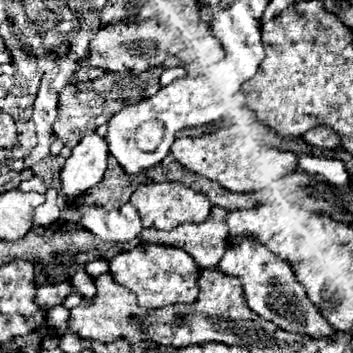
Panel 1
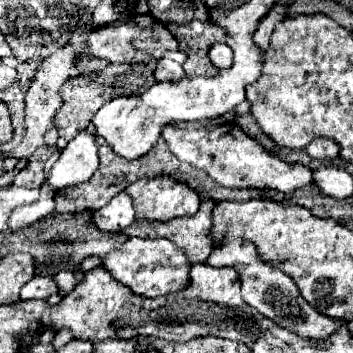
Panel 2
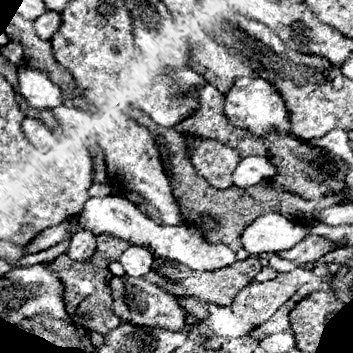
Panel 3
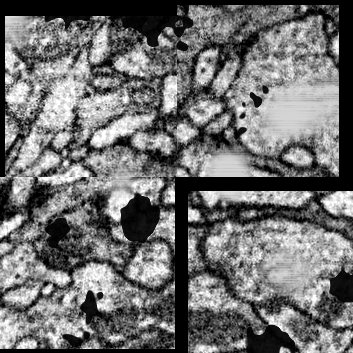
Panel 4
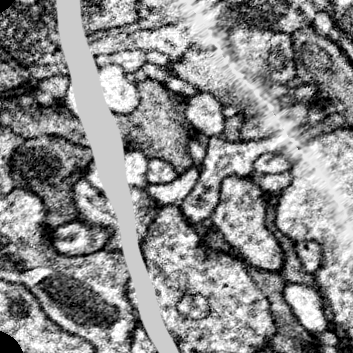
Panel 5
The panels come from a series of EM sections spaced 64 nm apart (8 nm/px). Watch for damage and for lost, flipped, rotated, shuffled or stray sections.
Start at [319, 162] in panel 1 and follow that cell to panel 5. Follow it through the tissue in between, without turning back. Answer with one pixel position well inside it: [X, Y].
[306, 302]

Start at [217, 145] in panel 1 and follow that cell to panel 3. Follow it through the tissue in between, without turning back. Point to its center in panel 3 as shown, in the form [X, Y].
[133, 164]

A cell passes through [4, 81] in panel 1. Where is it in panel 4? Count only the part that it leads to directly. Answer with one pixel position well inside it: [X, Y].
[18, 94]

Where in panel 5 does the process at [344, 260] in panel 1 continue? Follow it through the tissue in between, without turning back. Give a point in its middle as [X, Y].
[214, 349]

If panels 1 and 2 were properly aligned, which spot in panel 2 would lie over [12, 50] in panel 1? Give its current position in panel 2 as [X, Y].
[6, 42]

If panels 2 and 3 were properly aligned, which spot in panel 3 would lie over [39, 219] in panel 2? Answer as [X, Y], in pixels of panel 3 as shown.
[324, 207]

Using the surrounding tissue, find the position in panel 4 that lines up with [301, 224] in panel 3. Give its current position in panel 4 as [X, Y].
[47, 187]

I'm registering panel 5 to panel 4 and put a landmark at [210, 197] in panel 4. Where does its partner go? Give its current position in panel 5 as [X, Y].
[202, 202]

